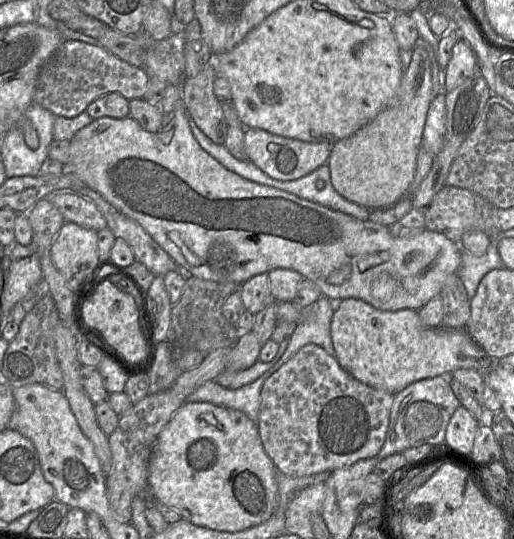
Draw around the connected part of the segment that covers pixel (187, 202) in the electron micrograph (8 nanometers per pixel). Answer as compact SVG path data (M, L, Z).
M182 102L173 110L170 122L158 132L146 131L131 116L125 118L104 116L94 119L90 124L77 131L71 138L69 159L64 166L88 187L98 192L118 211L137 221L152 239L169 254L186 275L192 275L203 280L219 283L234 282L242 285L258 274L267 274L271 270L282 268L296 271L304 279L315 283L320 288L322 296L333 301L335 305L343 299L355 298L363 300L382 311L397 311L401 309L420 310L435 295L440 294L447 277L453 273L457 273L461 263L460 244L451 241L441 233L425 229L411 237L396 238L390 234L387 226L374 223L369 219L360 220L348 214L301 199L289 192L247 180L226 169L203 150L194 138L188 123L187 111Z

